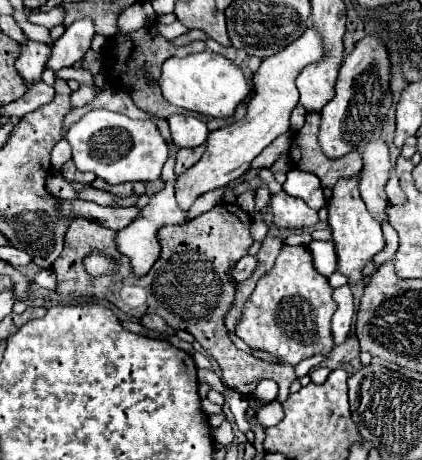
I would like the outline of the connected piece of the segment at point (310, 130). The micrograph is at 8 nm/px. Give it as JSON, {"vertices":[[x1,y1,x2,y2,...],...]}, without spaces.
{"vertices":[[309,112,303,128,295,132,289,156,299,170,313,172,321,180,323,188,333,188,341,178,357,176,357,172,361,170,361,156,359,152,349,152,349,156,343,158,327,158,321,152,317,140,319,124,321,114]]}

